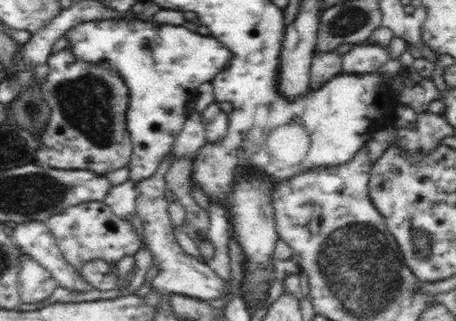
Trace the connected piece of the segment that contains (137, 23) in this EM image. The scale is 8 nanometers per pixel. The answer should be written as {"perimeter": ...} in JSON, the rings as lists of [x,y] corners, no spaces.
{"perimeter":[[[146,19],[90,20],[74,26],[64,37],[68,40],[67,48],[72,51],[74,57],[89,63],[110,63],[122,75],[129,89],[130,103],[126,119],[127,129],[133,138],[133,152],[127,168],[130,170],[129,179],[136,183],[152,177],[170,153],[174,140],[187,120],[187,107],[190,104],[190,96],[194,96],[194,90],[204,82],[211,82],[231,59],[231,51],[222,48],[222,44],[212,36],[200,36],[196,32],[186,30],[184,26],[156,26]]]}

